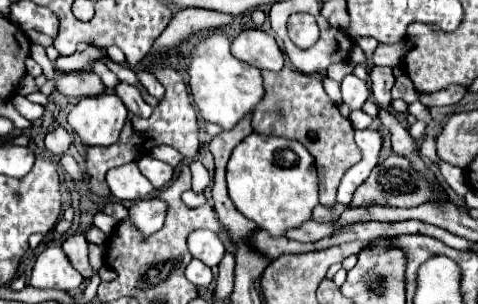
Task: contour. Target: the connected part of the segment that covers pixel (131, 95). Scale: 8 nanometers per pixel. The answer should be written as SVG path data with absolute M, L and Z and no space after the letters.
M119 82L115 86L115 94L125 102L129 112L133 112L133 114L137 114L141 118L149 118L151 116L153 108L149 104L145 104L145 100L141 98L141 92L139 92L137 86L127 84L127 82Z

